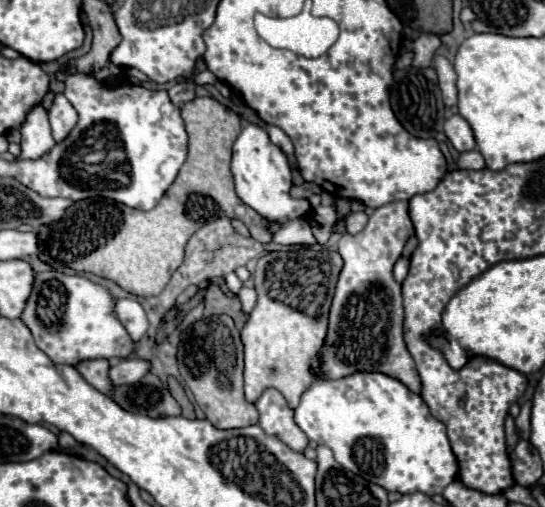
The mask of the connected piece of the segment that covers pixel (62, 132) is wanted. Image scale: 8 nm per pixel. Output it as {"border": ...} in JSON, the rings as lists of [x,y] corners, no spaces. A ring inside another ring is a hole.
{"border":[[[60,93],[54,97],[52,107],[50,107],[50,125],[52,125],[52,135],[56,141],[62,141],[68,137],[70,129],[76,125],[78,113],[72,107],[72,103]]]}

